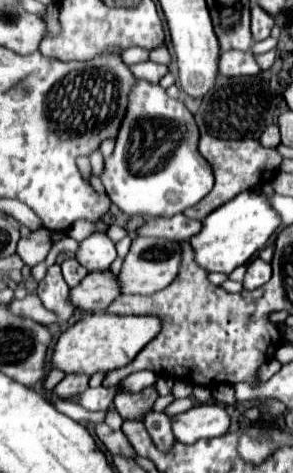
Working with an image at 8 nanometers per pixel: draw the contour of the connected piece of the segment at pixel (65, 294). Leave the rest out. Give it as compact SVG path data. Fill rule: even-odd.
M57 263L47 269L47 275L37 287L37 295L47 309L55 311L61 317L61 321L69 321L69 317L75 313L73 305L69 303L69 287L65 285L61 267Z

